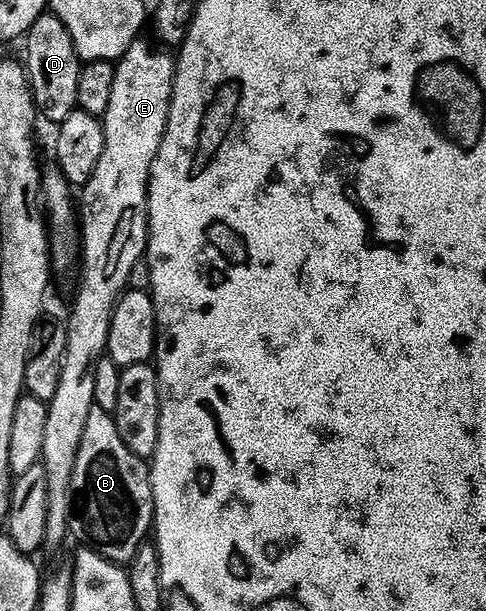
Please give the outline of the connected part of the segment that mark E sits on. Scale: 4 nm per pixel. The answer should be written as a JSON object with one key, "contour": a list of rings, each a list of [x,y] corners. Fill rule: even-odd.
{"contour":[[[138,39],[133,45],[130,46],[129,50],[122,56],[120,60],[116,62],[116,69],[113,79],[112,98],[109,100],[109,109],[106,110],[104,116],[102,116],[101,122],[105,129],[105,150],[101,155],[100,161],[97,163],[97,169],[94,170],[94,177],[86,184],[80,192],[81,201],[79,197],[79,216],[80,216],[80,234],[81,234],[81,281],[79,283],[79,289],[75,297],[75,303],[71,309],[70,317],[67,317],[67,333],[66,333],[66,345],[65,357],[63,358],[63,364],[61,365],[61,385],[57,385],[57,393],[53,393],[51,402],[47,404],[48,421],[45,426],[45,435],[43,443],[43,454],[41,458],[41,469],[47,474],[47,487],[45,487],[45,494],[47,496],[47,536],[46,542],[48,544],[59,543],[66,535],[69,535],[69,528],[73,523],[73,516],[71,513],[71,474],[73,473],[73,465],[77,461],[77,449],[81,445],[81,433],[85,433],[85,421],[89,417],[89,413],[97,405],[97,399],[95,399],[95,366],[99,363],[99,358],[102,360],[107,354],[107,343],[109,325],[111,324],[111,315],[114,311],[114,307],[119,300],[119,296],[128,288],[129,280],[132,273],[138,265],[142,262],[142,259],[146,256],[147,251],[147,239],[148,239],[148,185],[151,180],[151,171],[153,161],[156,160],[157,150],[161,147],[161,141],[164,139],[165,129],[168,125],[168,111],[171,108],[172,99],[172,86],[175,83],[175,64],[176,60],[174,56],[169,54],[166,50],[159,51],[157,49],[151,50],[150,45],[145,42],[145,39]]]}

